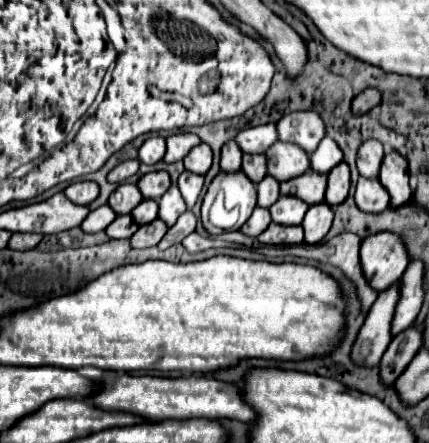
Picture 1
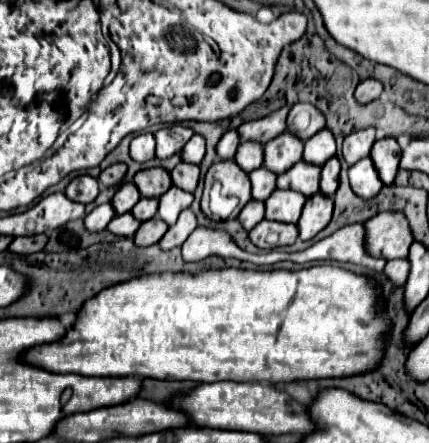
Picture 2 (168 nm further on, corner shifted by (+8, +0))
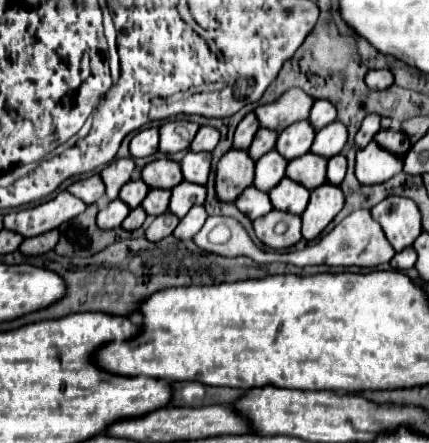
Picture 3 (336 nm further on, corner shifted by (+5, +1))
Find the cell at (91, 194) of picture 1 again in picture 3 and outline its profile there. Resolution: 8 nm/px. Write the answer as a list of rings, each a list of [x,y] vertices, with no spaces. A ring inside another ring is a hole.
[[[93,174],[91,178],[83,178],[83,180],[73,182],[67,190],[73,196],[81,198],[85,204],[93,204],[93,202],[97,202],[105,194],[105,184],[103,184],[99,174]]]

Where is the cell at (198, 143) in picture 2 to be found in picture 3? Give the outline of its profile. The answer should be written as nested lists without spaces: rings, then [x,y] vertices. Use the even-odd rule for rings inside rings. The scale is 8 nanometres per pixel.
[[[201,126],[195,140],[191,142],[193,152],[213,152],[219,142],[219,130],[213,126]]]

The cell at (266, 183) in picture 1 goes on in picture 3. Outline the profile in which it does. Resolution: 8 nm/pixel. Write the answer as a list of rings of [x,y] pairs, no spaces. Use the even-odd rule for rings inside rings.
[[[271,150],[267,156],[257,160],[253,186],[263,192],[269,192],[271,188],[275,188],[283,180],[285,166],[287,166],[287,160],[283,160],[283,156],[279,152]]]

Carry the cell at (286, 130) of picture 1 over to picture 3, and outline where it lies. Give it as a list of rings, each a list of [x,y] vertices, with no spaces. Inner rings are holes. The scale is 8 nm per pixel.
[[[315,100],[313,108],[311,108],[309,122],[311,122],[317,130],[321,130],[323,126],[335,122],[335,118],[337,118],[337,110],[335,110],[335,106],[333,106],[331,102],[327,102],[327,100]]]

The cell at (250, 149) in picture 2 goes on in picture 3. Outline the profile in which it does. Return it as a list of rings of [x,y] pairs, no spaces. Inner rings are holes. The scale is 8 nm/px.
[[[259,128],[259,132],[255,134],[255,138],[253,138],[253,144],[249,146],[249,156],[253,158],[253,160],[259,160],[263,154],[267,154],[269,150],[273,150],[275,148],[275,142],[277,142],[277,136],[279,134],[275,134],[273,130],[267,130],[267,128]]]

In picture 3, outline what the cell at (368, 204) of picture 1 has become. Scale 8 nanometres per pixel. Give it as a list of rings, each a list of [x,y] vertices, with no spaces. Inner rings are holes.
[[[369,142],[363,150],[357,150],[357,166],[355,174],[361,184],[381,184],[403,170],[403,158],[395,158],[389,150],[377,146],[377,142]]]

